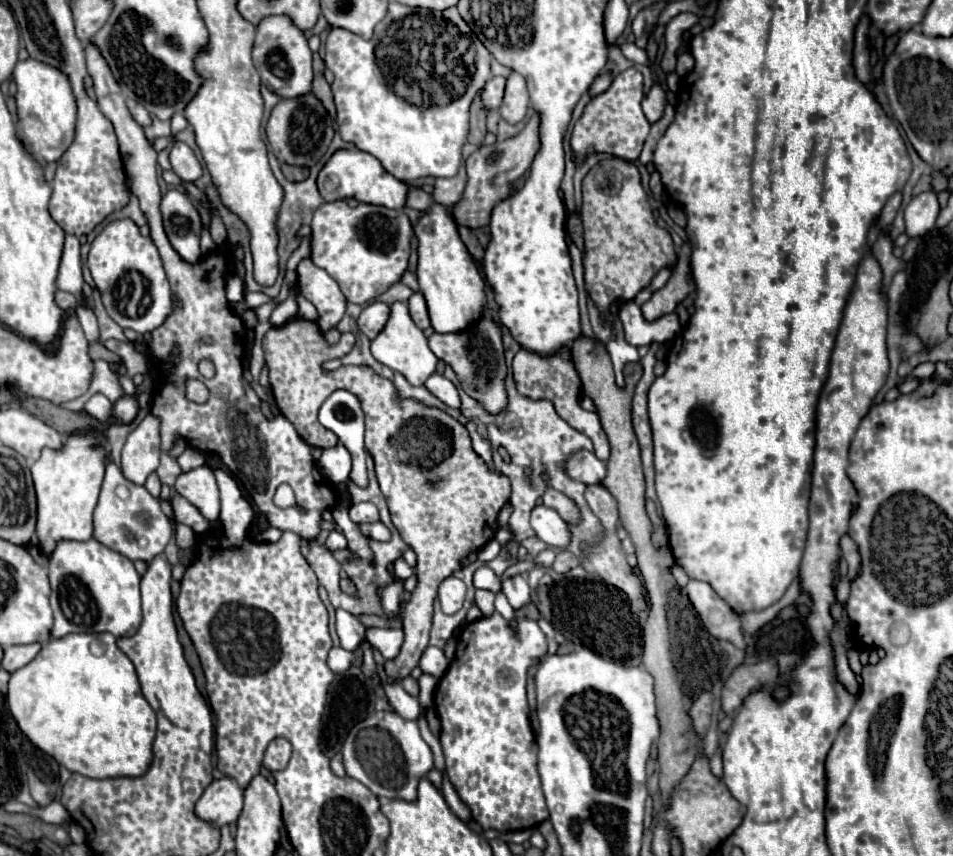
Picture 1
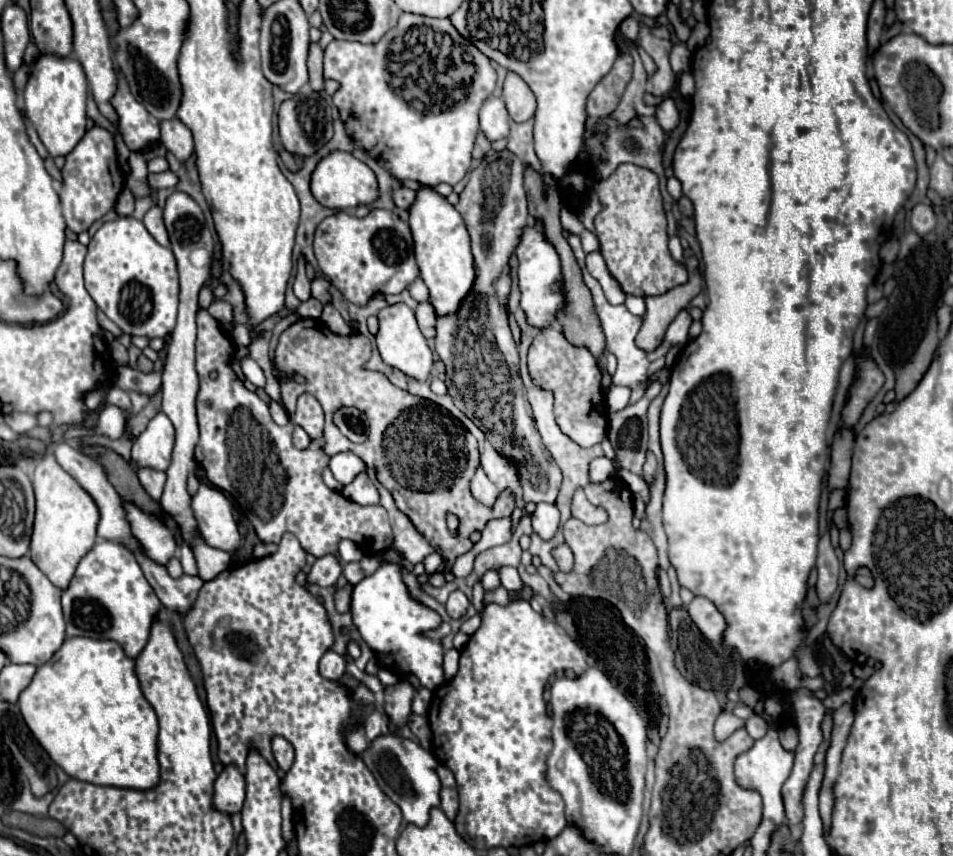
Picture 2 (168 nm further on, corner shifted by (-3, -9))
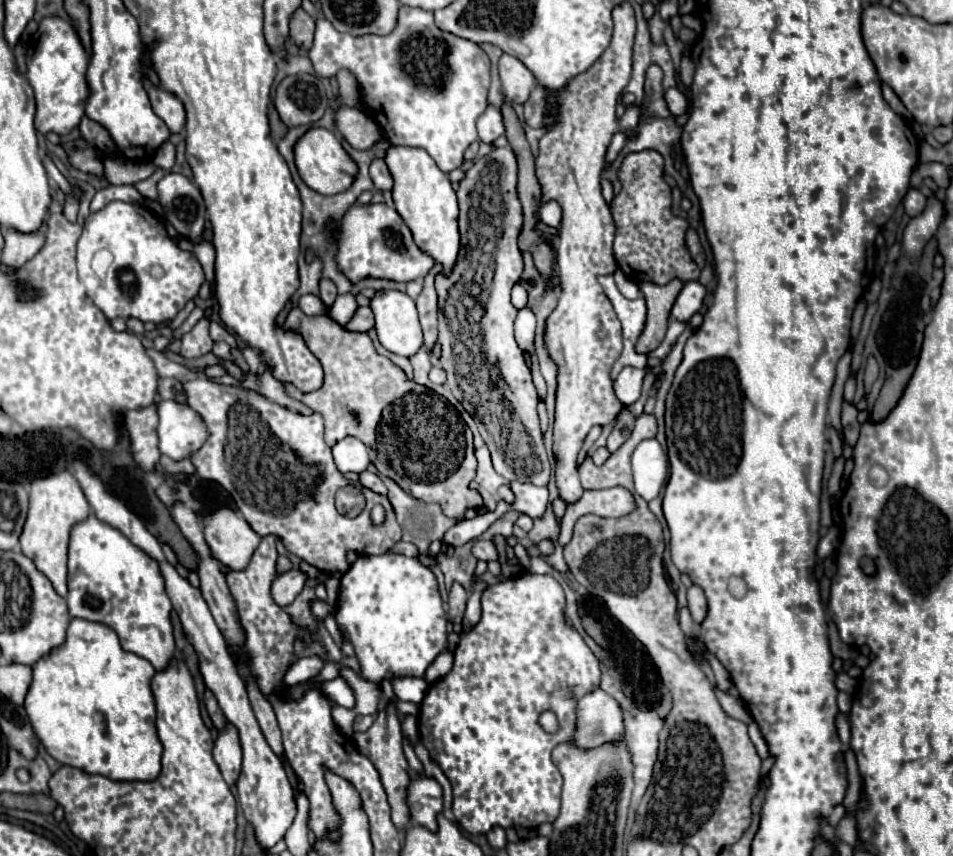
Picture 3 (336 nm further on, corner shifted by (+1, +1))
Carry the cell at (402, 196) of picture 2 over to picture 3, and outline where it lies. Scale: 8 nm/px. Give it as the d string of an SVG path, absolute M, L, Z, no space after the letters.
M372 159L372 163L370 163L370 177L372 177L376 189L380 189L380 191L390 191L392 185L394 185L384 159Z

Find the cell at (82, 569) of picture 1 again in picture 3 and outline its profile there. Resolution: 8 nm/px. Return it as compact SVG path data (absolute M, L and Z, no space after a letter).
M90 513L84 521L76 523L70 531L68 545L68 611L70 617L80 617L88 621L98 621L112 627L120 643L126 651L148 659L156 671L164 671L172 659L176 659L176 645L172 635L170 611L172 603L166 595L166 585L162 579L162 571L156 559L150 559L140 547L134 547L116 527L102 523L94 513Z

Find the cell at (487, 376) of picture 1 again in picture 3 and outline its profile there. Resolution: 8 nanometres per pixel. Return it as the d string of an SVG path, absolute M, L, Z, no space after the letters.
M500 147L500 149L494 149L490 155L478 159L472 169L466 171L466 177L460 181L460 187L458 187L458 205L460 205L460 217L458 217L458 229L460 229L460 253L458 253L458 259L450 271L450 275L446 273L438 273L436 275L436 291L438 291L438 305L440 305L440 311L438 311L438 321L440 321L440 333L438 333L438 341L442 345L442 355L440 355L440 365L442 369L446 371L448 375L448 387L452 389L454 397L462 403L462 407L472 415L472 419L476 421L478 425L478 431L484 439L484 443L488 445L490 449L490 455L492 455L492 465L494 469L506 477L506 479L516 479L516 481L522 481L522 483L534 483L534 485L548 485L548 477L550 477L550 463L548 463L548 457L546 457L546 449L544 449L544 443L542 443L542 433L540 433L540 421L538 421L538 413L536 413L536 407L538 407L538 395L536 395L536 389L532 385L532 375L530 375L530 369L524 361L524 353L522 349L518 347L516 339L514 339L514 333L512 333L512 327L514 327L514 319L516 319L516 307L510 303L510 291L514 287L514 283L518 283L518 279L522 277L522 271L524 271L524 259L522 259L522 253L516 245L516 239L522 231L522 223L524 223L524 217L522 217L522 205L520 205L520 199L518 199L518 193L516 193L516 157L512 153L510 147Z

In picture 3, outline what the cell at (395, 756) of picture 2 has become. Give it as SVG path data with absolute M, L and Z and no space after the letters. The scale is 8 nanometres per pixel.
M412 779L408 787L408 807L416 825L426 827L428 831L436 831L436 817L442 813L442 789L436 779Z

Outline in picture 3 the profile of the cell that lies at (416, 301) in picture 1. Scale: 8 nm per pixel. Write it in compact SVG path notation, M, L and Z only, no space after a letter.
M435 264L424 279L424 289L420 293L420 297L416 299L416 309L420 315L420 325L424 331L424 345L428 349L428 353L432 351L436 337L438 337L438 297L436 297L436 289L434 285L435 276L442 271L440 264Z

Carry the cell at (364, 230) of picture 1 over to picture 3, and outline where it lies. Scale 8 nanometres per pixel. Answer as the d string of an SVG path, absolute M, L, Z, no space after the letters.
M352 205L342 221L338 223L338 255L336 263L340 271L352 281L358 283L364 277L382 277L392 281L416 281L426 277L434 265L434 259L426 255L414 241L408 225L402 221L396 209L380 205Z

